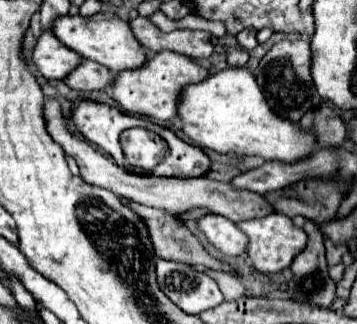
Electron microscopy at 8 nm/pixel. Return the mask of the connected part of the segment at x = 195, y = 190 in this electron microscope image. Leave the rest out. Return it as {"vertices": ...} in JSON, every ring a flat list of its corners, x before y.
{"vertices":[[45,97,43,103,43,115,47,121,47,133,53,137,55,143,59,143,65,151,65,155,73,157,79,165,81,177,97,187,109,189,119,197,127,197,131,201,157,207,157,209,167,209,173,213,187,213,193,209,205,209,213,215,223,215,231,219,233,223,255,219,255,217,265,217,273,213,273,207,267,203,265,195,247,191,247,189,237,189,231,183,221,183,213,181,209,177,197,177,197,179,167,179,167,177,153,177,153,175,137,175,131,171,125,171,123,167,117,167,109,157,103,157,101,151,97,151,91,143,87,143,81,135,71,131,65,123,61,103,53,97]]}

